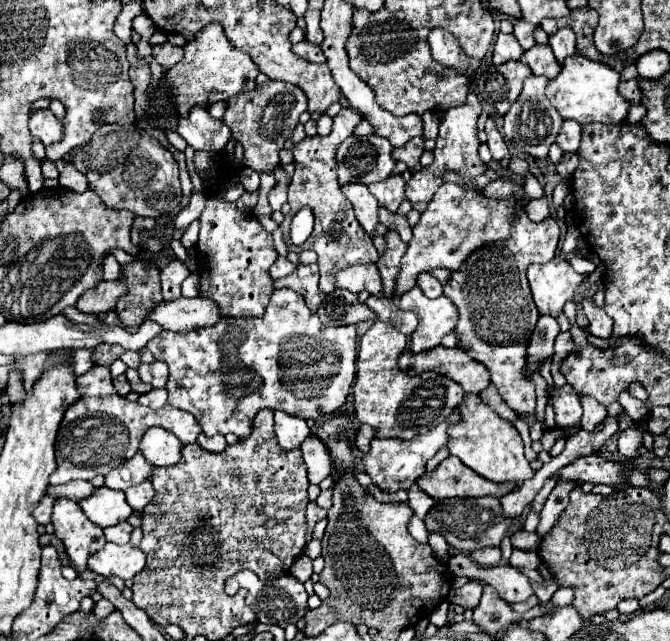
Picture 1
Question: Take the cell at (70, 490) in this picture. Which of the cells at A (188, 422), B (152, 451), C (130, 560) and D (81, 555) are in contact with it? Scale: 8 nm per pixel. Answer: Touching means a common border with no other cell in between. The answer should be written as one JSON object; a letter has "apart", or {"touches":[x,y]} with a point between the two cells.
{"A":{"touches":[69,480]},"B":"apart","C":"apart","D":{"touches":[67,498]}}

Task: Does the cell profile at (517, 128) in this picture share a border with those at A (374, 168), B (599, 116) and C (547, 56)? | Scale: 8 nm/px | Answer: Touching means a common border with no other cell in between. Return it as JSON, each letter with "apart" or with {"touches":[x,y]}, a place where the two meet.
{"A":"apart","B":{"touches":[552,103]},"C":{"touches":[540,75]}}

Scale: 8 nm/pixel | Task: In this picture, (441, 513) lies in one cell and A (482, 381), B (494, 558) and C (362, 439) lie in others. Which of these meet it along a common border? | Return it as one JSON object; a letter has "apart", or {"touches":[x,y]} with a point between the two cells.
{"A":"apart","B":{"touches":[484,547]},"C":"apart"}

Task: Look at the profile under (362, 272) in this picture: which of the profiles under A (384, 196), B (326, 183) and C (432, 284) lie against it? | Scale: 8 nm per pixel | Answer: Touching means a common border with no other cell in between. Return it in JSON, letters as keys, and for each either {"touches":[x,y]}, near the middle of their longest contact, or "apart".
{"A":"apart","B":{"touches":[350,266]},"C":"apart"}

